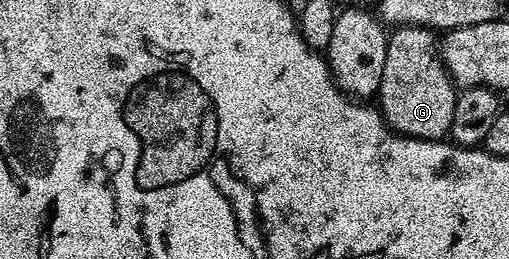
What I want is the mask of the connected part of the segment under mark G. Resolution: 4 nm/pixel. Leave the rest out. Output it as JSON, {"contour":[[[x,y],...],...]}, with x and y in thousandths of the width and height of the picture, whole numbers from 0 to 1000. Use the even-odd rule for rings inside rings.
{"contour":[[[780,104],[762,131],[741,409],[770,506],[813,537],[884,525],[896,363],[898,328],[870,247],[857,124],[845,104]]]}

